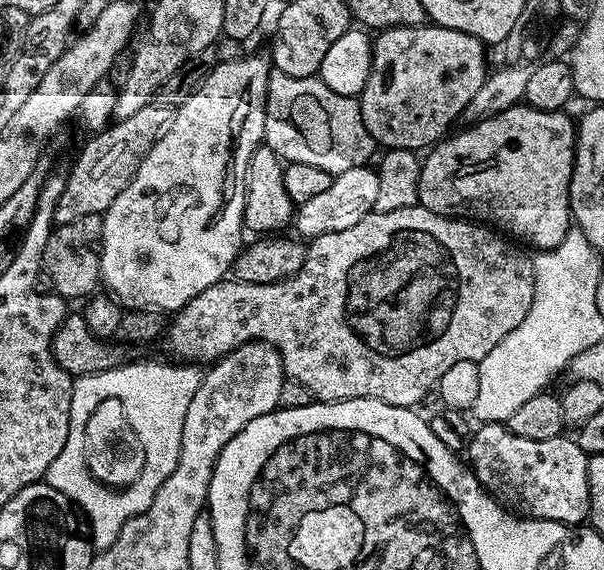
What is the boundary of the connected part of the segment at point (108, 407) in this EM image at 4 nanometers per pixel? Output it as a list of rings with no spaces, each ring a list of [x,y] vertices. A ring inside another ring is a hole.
[[[153,359],[147,360],[146,363],[126,361],[115,369],[107,369],[90,375],[79,375],[74,378],[67,445],[63,445],[63,453],[59,453],[59,457],[55,457],[55,461],[51,461],[44,482],[50,483],[55,489],[59,489],[59,493],[66,495],[69,502],[79,508],[82,516],[85,514],[89,518],[89,527],[93,530],[91,542],[97,551],[106,551],[115,541],[115,537],[119,537],[119,529],[123,529],[123,525],[127,525],[127,521],[131,521],[131,517],[143,513],[147,509],[147,505],[151,505],[151,501],[155,501],[155,493],[159,493],[159,485],[163,485],[163,481],[167,481],[167,477],[171,477],[171,473],[179,461],[179,449],[183,441],[183,417],[187,417],[187,405],[191,405],[191,397],[195,397],[195,389],[199,389],[203,375],[196,366],[188,363],[168,362],[156,363]]]

